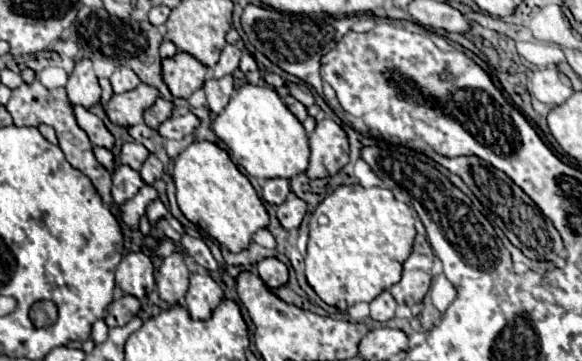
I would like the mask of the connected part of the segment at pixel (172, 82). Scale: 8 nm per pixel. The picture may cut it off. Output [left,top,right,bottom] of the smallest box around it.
[162,52,208,100]

